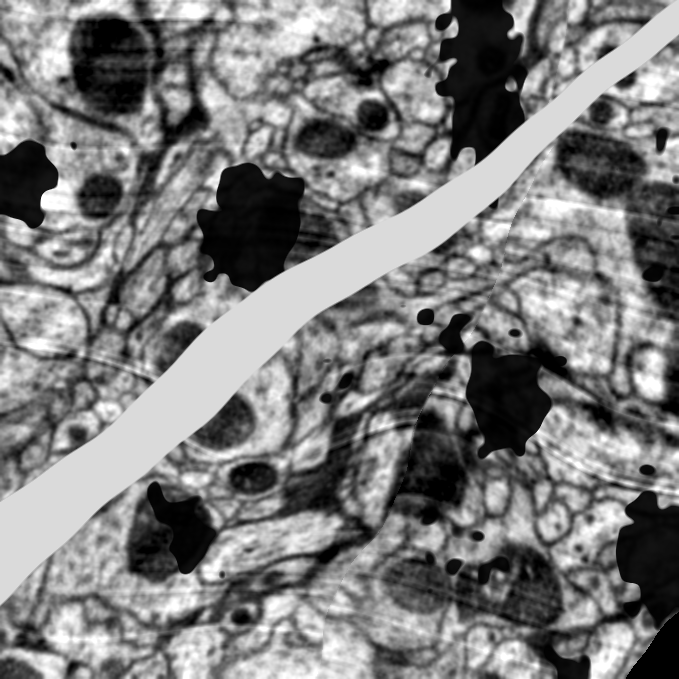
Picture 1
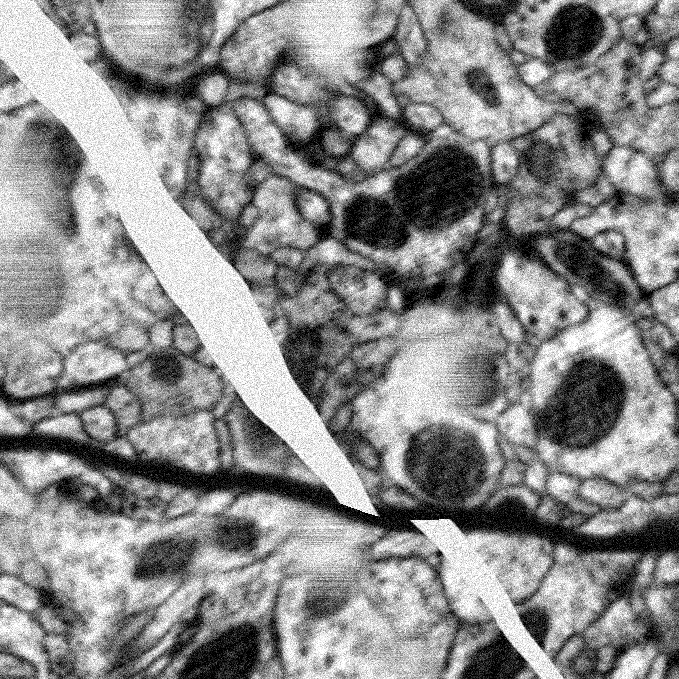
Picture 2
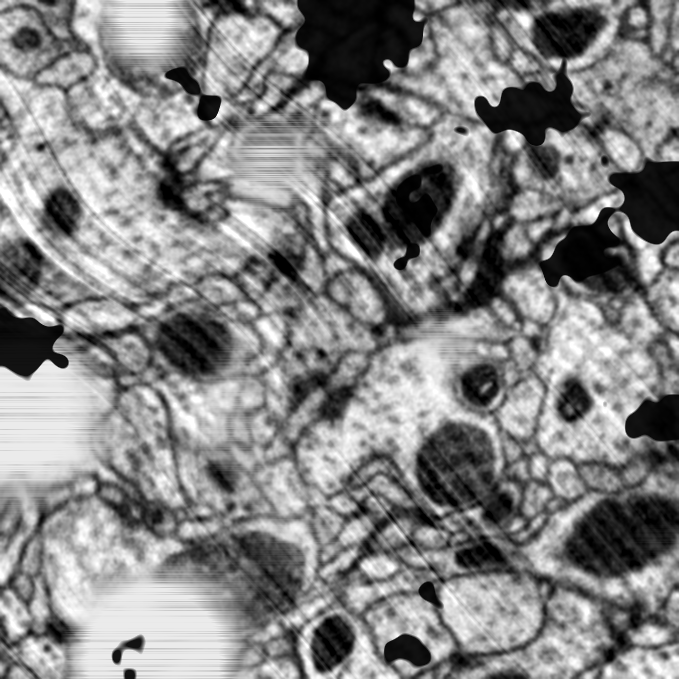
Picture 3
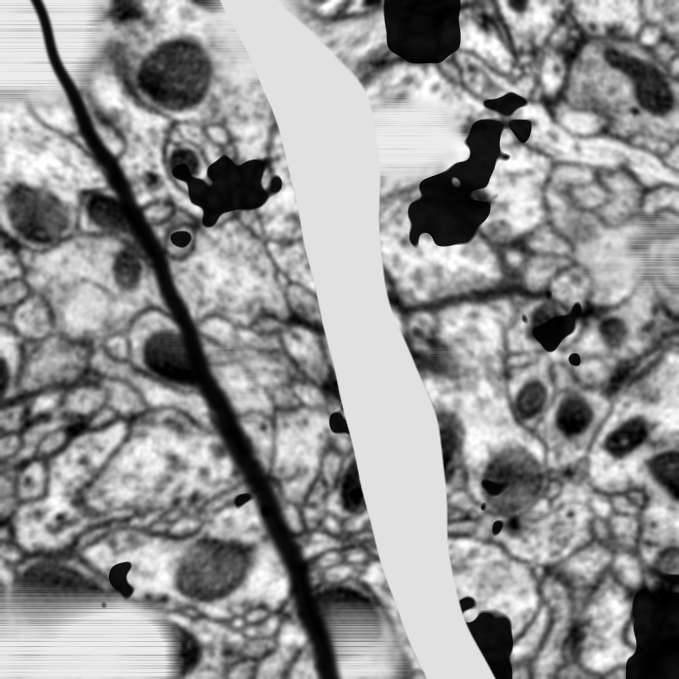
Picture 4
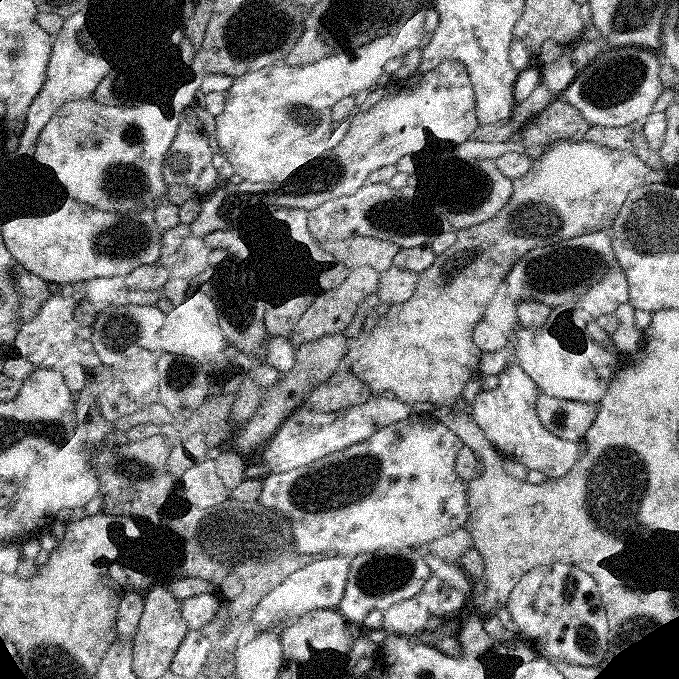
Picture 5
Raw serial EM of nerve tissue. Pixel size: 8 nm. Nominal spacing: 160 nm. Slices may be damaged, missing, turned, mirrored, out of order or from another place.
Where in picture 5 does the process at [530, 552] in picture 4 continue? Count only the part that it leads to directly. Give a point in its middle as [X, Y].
[40, 341]

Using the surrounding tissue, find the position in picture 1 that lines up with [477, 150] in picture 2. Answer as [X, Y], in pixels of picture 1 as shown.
[442, 522]

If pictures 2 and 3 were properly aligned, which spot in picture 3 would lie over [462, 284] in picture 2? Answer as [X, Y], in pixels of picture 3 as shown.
[450, 292]

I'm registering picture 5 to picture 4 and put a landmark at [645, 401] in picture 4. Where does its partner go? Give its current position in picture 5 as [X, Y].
[96, 441]

